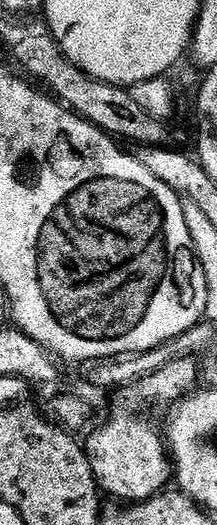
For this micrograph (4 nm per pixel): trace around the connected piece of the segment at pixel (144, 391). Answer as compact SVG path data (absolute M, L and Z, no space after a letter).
M194 357L175 358L163 368L151 373L150 376L142 378L133 386L126 386L114 393L113 408L109 424L99 427L84 443L84 451L90 460L91 471L94 472L95 482L98 483L102 493L117 497L121 502L138 504L154 498L156 494L162 493L167 482L170 483L173 468L170 464L169 454L162 433L151 424L147 414L151 408L157 406L174 405L182 401L189 393L194 391L194 384L199 380L199 364Z

